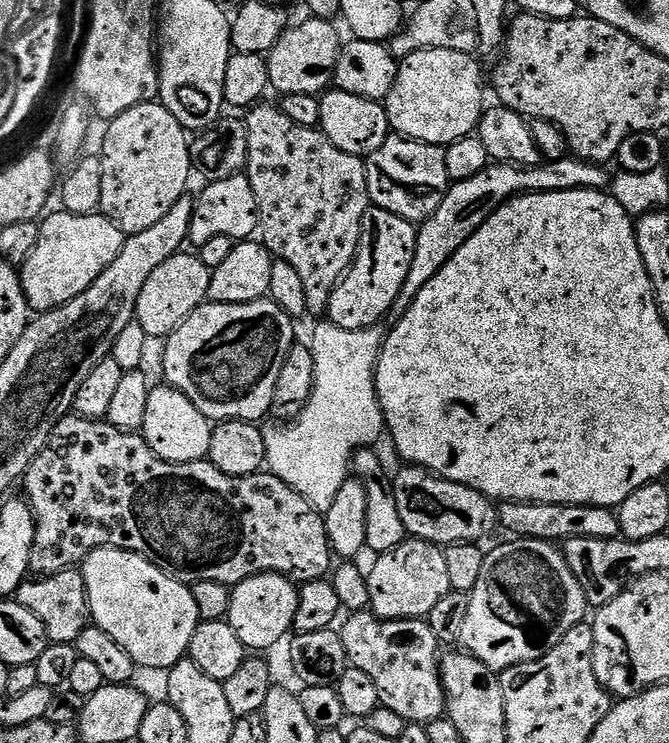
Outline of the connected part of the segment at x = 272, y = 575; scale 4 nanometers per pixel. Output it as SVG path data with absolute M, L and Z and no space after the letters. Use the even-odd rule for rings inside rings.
M263 572L260 576L246 578L241 584L232 588L232 601L226 619L228 625L234 630L234 634L238 634L238 638L242 638L245 649L272 648L284 635L287 637L293 631L292 623L294 614L298 614L299 601L300 588L287 576L280 576L277 572Z

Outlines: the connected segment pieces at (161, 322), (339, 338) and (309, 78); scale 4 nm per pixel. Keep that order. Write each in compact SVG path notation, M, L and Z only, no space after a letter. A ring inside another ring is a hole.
M181 250L166 258L166 262L162 262L162 266L158 266L154 274L150 274L146 286L142 286L135 323L140 324L150 338L171 336L174 330L178 330L178 326L182 326L182 322L186 322L186 318L190 318L190 314L194 314L194 310L198 310L208 300L211 277L212 269L191 251Z
M323 322L312 332L310 347L314 358L314 384L308 403L304 405L299 417L291 422L281 423L280 428L267 429L264 432L266 442L266 468L286 486L290 486L306 502L310 502L321 514L334 506L338 490L350 479L352 457L361 448L372 448L386 432L384 411L376 397L376 363L381 347L386 339L383 327L363 328L362 330L342 330L342 326Z
M307 18L301 24L293 23L284 29L278 42L266 54L268 62L268 82L271 91L280 92L281 97L290 94L310 94L320 96L333 87L338 58L340 57L341 44L338 40L338 31L335 30L333 21Z

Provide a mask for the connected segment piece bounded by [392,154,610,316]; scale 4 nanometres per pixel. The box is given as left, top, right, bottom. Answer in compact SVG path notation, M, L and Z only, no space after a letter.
M569 154L561 160L541 162L535 168L517 168L515 164L492 162L486 170L482 170L482 174L455 181L442 198L442 206L438 206L432 217L419 225L414 262L410 264L410 274L406 276L392 312L401 316L406 310L410 310L412 300L418 298L422 286L426 286L426 282L430 282L430 278L434 278L434 274L438 274L438 270L442 270L446 262L450 262L454 253L480 229L482 222L486 222L486 218L490 218L490 214L494 214L494 210L501 208L507 200L523 196L526 192L565 192L579 188L604 190L610 184L608 170L603 164L591 164Z

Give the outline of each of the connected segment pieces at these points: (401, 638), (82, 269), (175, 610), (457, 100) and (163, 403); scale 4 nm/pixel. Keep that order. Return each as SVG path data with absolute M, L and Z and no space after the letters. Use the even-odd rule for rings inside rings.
M368 610L353 612L347 618L339 633L346 646L349 665L362 670L362 674L374 681L381 705L394 710L394 714L402 714L409 724L427 726L441 719L446 712L438 659L442 648L428 623L423 619L382 620Z
M63 210L45 215L39 221L40 233L34 254L19 269L20 285L33 313L49 312L68 304L90 286L118 258L126 239L124 231L103 214L83 216Z
M99 548L84 559L82 565L86 590L88 591L88 609L92 612L91 623L97 628L106 630L130 658L141 669L173 668L179 660L188 656L190 638L194 638L194 630L202 623L198 614L198 602L194 602L191 587L180 580L166 574L154 562L142 558L133 552L121 548Z
M445 48L418 50L414 54L403 57L396 70L394 86L390 90L387 100L383 101L388 115L389 129L397 136L441 146L453 144L473 135L479 129L480 116L486 107L486 101L484 101L486 76L485 73L484 76L480 73L475 59L477 60L475 55Z
M171 386L153 387L150 402L146 402L146 422L142 429L144 441L166 462L189 464L207 457L210 450L210 438L214 427L213 421L186 398L177 388Z

